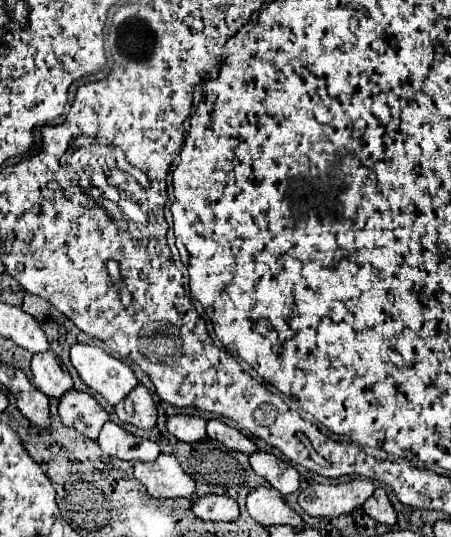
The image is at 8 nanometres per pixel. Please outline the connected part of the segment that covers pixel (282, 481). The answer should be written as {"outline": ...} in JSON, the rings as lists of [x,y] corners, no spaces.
{"outline":[[[263,451],[253,453],[249,457],[249,461],[251,461],[253,471],[257,475],[265,477],[271,483],[271,487],[275,487],[283,497],[287,497],[299,489],[301,475],[297,473],[297,469],[289,461],[283,461],[281,457],[271,455],[271,453],[263,453]]]}

